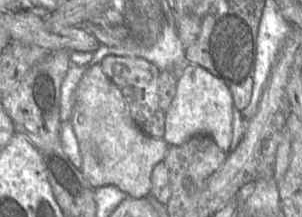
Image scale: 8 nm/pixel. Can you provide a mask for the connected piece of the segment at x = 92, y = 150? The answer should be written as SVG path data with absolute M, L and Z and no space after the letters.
M100 64L93 65L82 76L75 92L70 122L73 125L82 158L81 172L90 186L115 186L133 198L151 195L151 174L154 166L164 161L169 145L163 139L145 135L132 120L118 87L106 76Z

